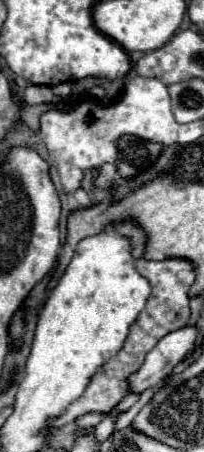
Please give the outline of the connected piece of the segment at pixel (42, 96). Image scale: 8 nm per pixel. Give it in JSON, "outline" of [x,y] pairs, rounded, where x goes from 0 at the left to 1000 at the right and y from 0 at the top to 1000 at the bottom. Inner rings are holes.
{"outline":[[[142,188],[113,201],[113,219],[142,232],[191,232],[191,228],[240,228],[250,223],[250,192],[230,188]]]}

